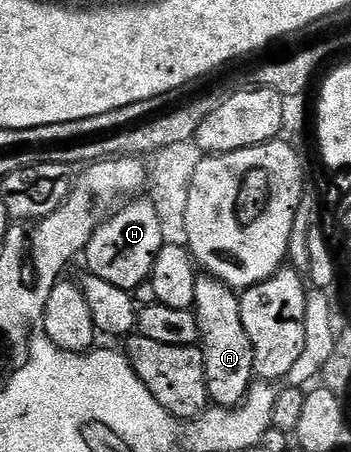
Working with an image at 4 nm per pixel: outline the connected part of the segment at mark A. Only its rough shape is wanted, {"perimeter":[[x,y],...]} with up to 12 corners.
{"perimeter":[[209,273],[192,308],[209,402],[241,405],[254,350],[240,295]]}

